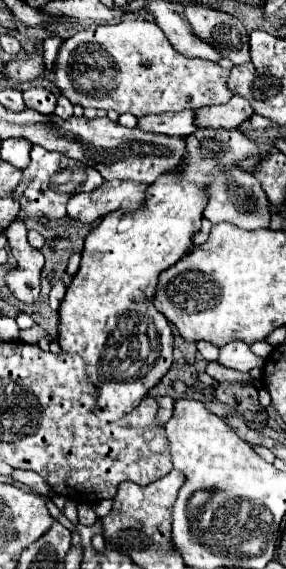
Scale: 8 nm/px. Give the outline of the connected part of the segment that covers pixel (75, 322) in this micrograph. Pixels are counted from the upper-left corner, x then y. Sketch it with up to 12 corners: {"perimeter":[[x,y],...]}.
{"perimeter":[[196,129],[138,211],[88,233],[58,343],[116,421],[166,375],[158,275],[194,247],[214,167],[258,155]]}

